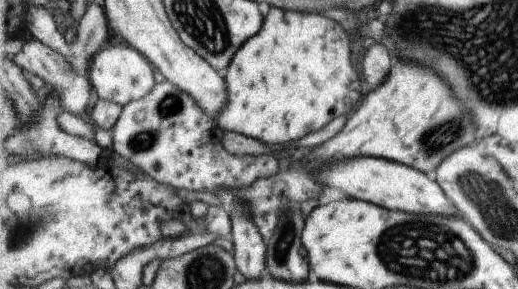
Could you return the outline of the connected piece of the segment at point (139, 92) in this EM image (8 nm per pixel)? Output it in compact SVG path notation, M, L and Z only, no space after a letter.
M107 46L92 60L89 77L99 98L125 106L147 96L155 88L155 66L135 47Z

